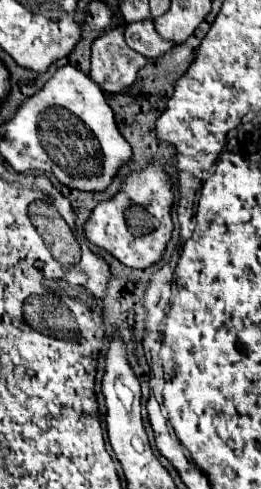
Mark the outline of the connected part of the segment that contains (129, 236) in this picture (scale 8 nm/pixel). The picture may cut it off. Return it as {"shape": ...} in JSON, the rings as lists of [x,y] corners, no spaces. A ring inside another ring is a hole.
{"shape":[[[151,160],[145,168],[131,172],[121,190],[105,202],[99,202],[91,216],[87,218],[83,230],[89,242],[101,246],[125,266],[131,268],[147,268],[153,262],[161,260],[163,250],[171,238],[173,222],[171,222],[171,206],[173,206],[173,192],[171,192],[171,178],[165,164]]]}

